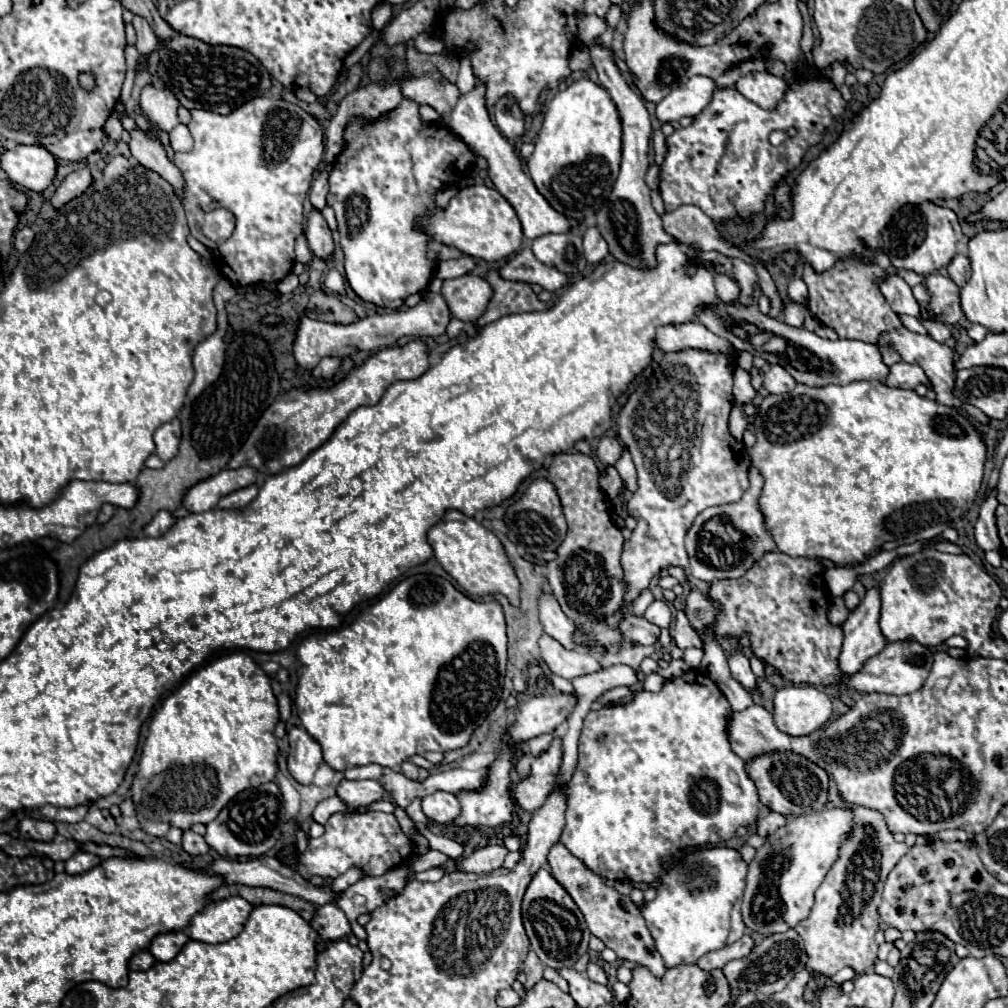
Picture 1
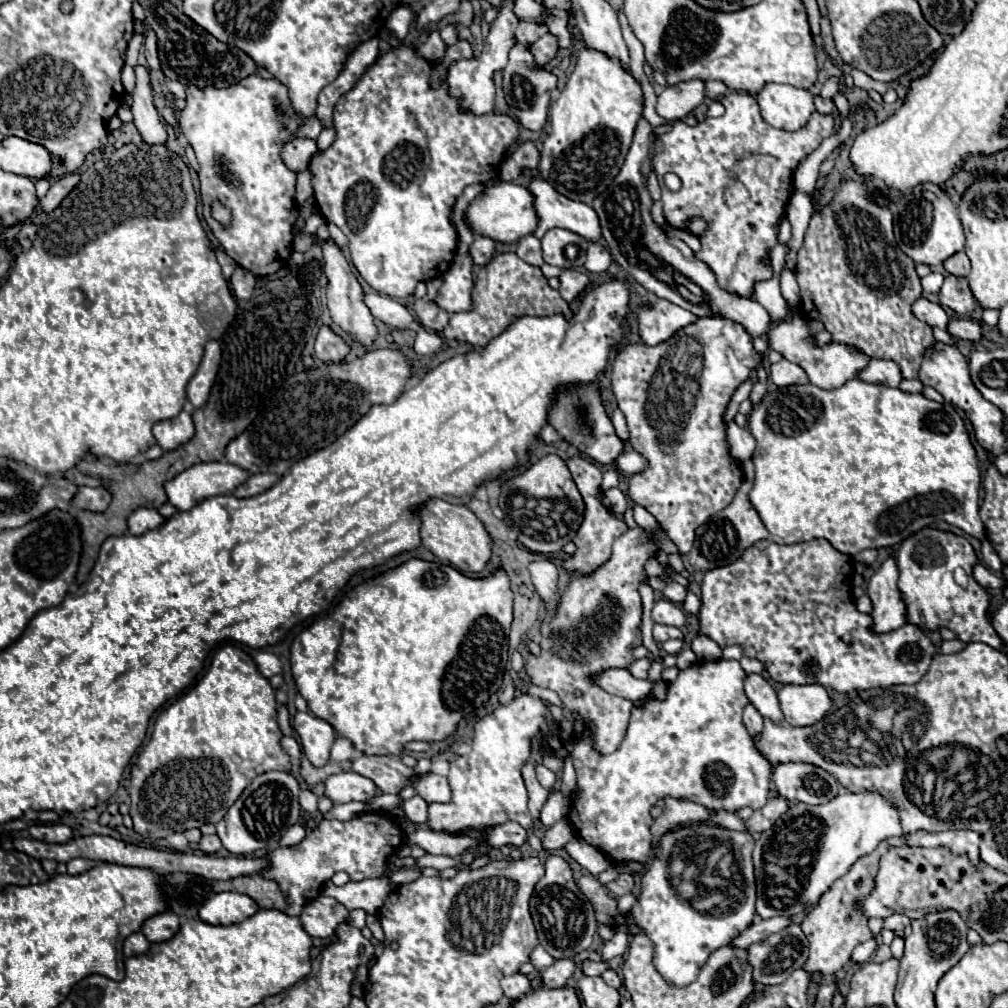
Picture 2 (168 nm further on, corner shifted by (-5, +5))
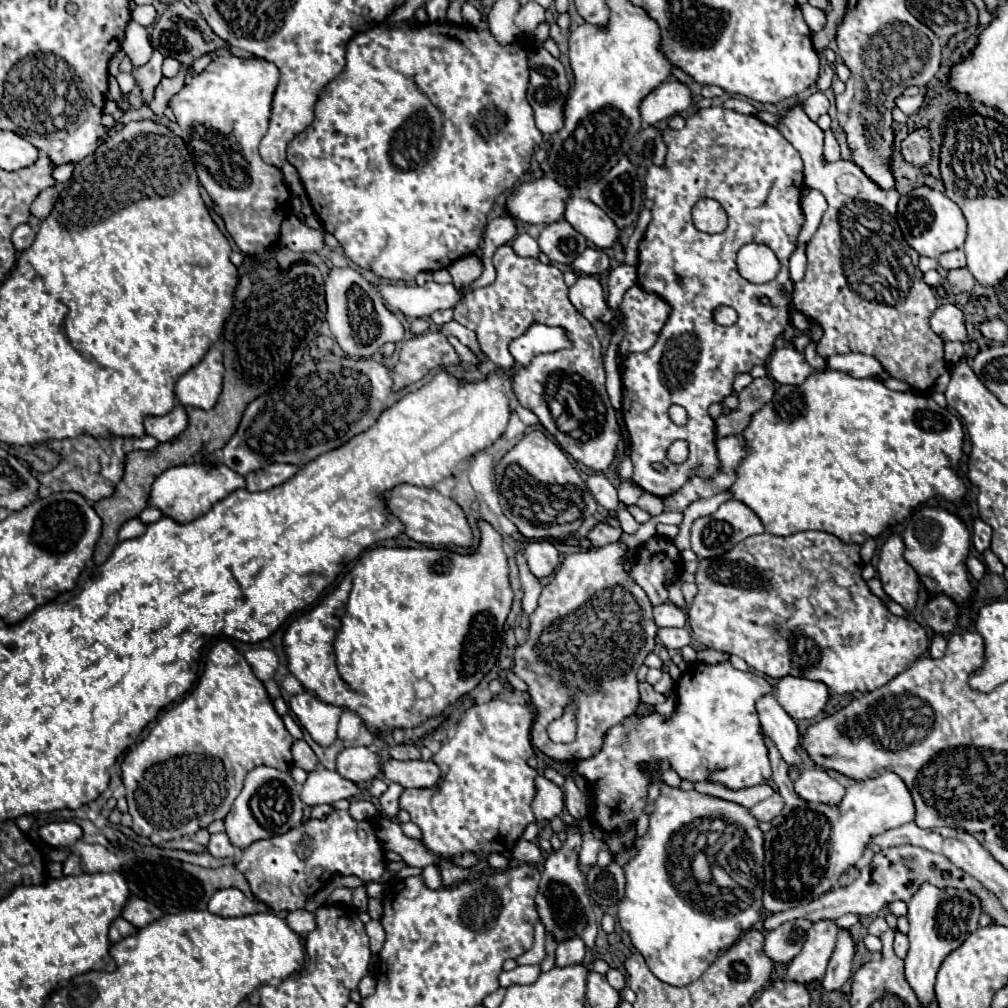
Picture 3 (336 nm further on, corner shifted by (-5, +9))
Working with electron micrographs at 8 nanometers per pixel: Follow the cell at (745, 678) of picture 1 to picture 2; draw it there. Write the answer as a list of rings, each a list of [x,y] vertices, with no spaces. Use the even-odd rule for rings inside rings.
[[[746,674],[744,690],[746,690],[748,700],[758,708],[758,712],[762,712],[762,716],[766,716],[774,722],[782,720],[776,690],[760,674]]]

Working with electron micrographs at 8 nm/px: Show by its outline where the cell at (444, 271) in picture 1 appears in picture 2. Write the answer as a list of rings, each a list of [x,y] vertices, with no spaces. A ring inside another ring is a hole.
[[[476,236],[474,242],[472,242],[470,248],[468,248],[472,262],[474,262],[476,266],[484,266],[484,264],[492,258],[492,254],[494,254],[494,246],[496,246],[494,240],[484,238],[484,236]]]

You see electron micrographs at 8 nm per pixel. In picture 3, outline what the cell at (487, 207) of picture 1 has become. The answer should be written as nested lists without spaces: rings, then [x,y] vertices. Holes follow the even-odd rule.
[[[552,178],[520,184],[506,200],[506,212],[526,224],[550,224],[564,218],[570,190]]]

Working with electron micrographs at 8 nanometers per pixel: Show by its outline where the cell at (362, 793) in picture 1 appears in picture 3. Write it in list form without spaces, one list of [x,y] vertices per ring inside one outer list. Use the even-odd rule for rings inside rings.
[[[322,770],[322,772],[310,772],[308,780],[302,786],[300,798],[306,806],[318,806],[318,804],[334,804],[342,798],[358,796],[358,786],[342,776],[338,776],[336,770]]]

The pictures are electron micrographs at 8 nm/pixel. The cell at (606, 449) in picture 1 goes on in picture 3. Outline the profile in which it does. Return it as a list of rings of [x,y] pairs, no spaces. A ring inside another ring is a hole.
[[[508,244],[496,248],[492,264],[498,274],[496,282],[466,292],[466,300],[454,308],[454,320],[478,334],[482,352],[502,370],[514,366],[508,350],[510,342],[522,336],[534,322],[558,326],[566,332],[572,346],[534,356],[528,366],[514,372],[512,390],[520,404],[538,416],[540,424],[570,458],[596,472],[604,472],[616,456],[620,426],[606,394],[604,358],[596,330],[568,300],[564,274],[554,264],[542,264],[538,258],[522,258]]]

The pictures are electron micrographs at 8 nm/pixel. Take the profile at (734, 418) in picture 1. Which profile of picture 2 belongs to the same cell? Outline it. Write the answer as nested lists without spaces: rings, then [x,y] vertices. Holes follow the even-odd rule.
[[[728,422],[728,440],[730,440],[730,454],[736,458],[736,460],[746,460],[754,454],[754,448],[756,448],[756,440],[754,436],[750,434],[748,428],[740,428],[736,426],[736,422]]]

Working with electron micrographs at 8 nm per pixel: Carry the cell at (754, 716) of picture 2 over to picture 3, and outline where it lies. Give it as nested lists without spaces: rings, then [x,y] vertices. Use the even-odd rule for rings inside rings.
[[[766,740],[772,780],[778,786],[786,806],[772,820],[772,828],[766,832],[766,862],[764,862],[764,908],[768,912],[782,912],[794,906],[808,904],[818,896],[830,892],[842,872],[852,868],[870,842],[870,836],[898,828],[912,822],[916,816],[914,800],[904,780],[894,772],[884,772],[878,778],[854,782],[838,808],[826,804],[812,804],[800,798],[788,776],[788,764],[774,748],[772,740]]]

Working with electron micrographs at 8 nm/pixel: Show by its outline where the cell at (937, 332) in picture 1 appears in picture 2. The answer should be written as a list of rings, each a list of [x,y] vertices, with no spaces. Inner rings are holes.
[[[956,318],[948,322],[948,332],[950,336],[954,336],[956,340],[980,340],[982,338],[982,328],[980,324],[976,324],[974,320],[966,320],[966,318]]]

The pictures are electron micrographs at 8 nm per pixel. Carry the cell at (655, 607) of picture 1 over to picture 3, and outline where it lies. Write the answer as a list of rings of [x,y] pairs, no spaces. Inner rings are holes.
[[[672,602],[654,606],[654,620],[658,628],[682,628],[686,624],[686,614],[682,608],[674,606]]]

